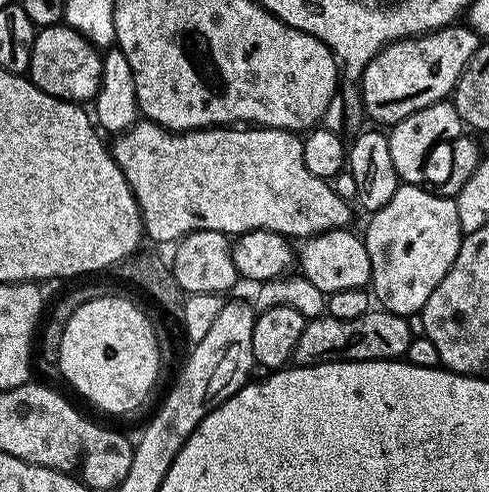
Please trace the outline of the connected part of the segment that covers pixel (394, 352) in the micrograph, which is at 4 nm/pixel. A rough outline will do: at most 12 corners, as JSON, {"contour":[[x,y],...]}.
{"contour":[[384,310],[306,319],[293,360],[396,360],[410,321]]}

